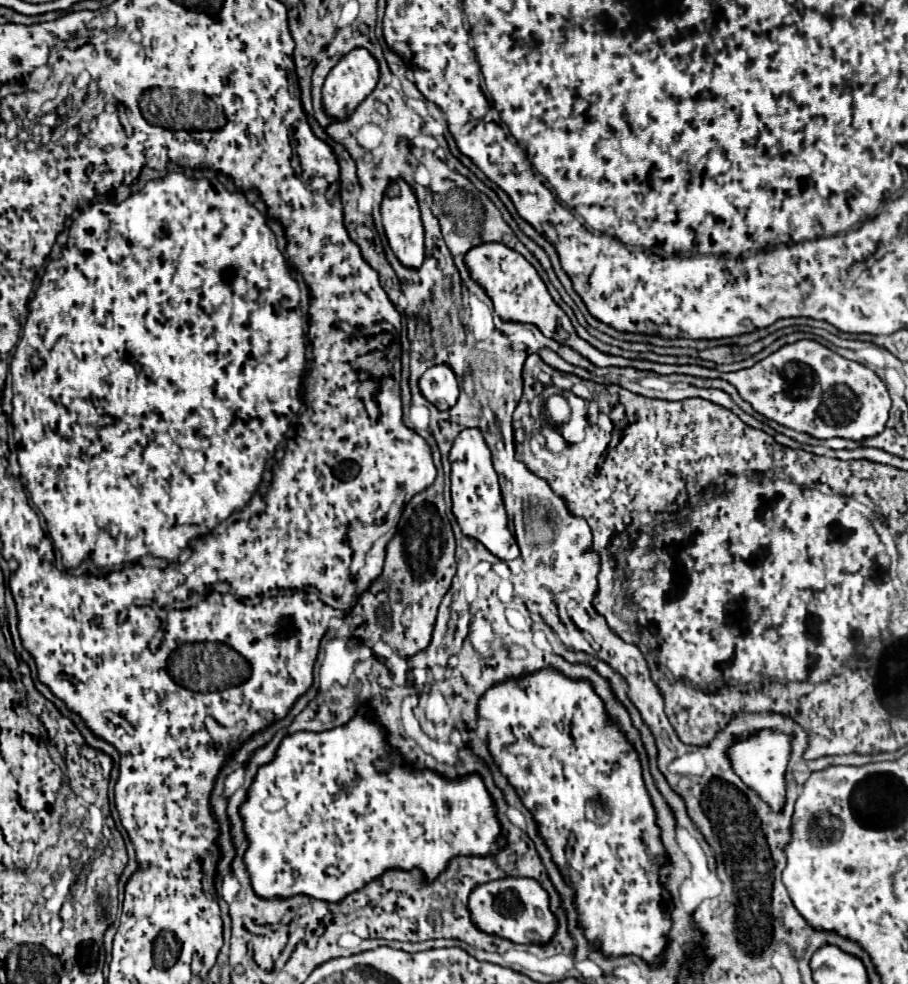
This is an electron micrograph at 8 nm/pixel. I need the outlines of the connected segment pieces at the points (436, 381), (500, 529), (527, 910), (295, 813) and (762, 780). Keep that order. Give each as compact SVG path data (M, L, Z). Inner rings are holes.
M437 364L427 368L427 372L419 380L421 394L435 404L441 412L455 406L459 396L459 386L453 370L447 364Z
M465 428L453 442L451 454L451 498L453 514L465 536L477 538L493 556L501 560L513 560L519 556L519 546L515 536L509 532L507 514L497 482L497 472L491 464L491 452L483 440L479 428Z
M501 878L479 884L471 890L467 908L473 924L479 930L515 944L543 944L551 940L557 930L555 916L549 910L547 892L531 878Z
M363 718L323 734L287 736L275 760L259 768L249 788L249 800L241 806L241 816L249 836L245 864L253 890L261 898L289 898L303 892L317 900L339 902L389 868L421 868L431 882L455 854L495 854L503 846L491 796L477 774L449 780L429 774L429 770L403 768L395 750L383 746L383 730ZM423 796L443 798L447 814L433 812Z
M761 730L757 734L747 736L747 738L735 738L733 744L735 744L735 750L727 752L733 772L745 782L745 786L749 786L753 792L757 792L759 798L763 802L767 802L773 812L777 812L777 814L783 812L785 790L787 790L785 772L787 772L787 764L791 758L793 736L783 734L783 732L777 734L775 730ZM741 740L745 740L745 742L741 742Z

